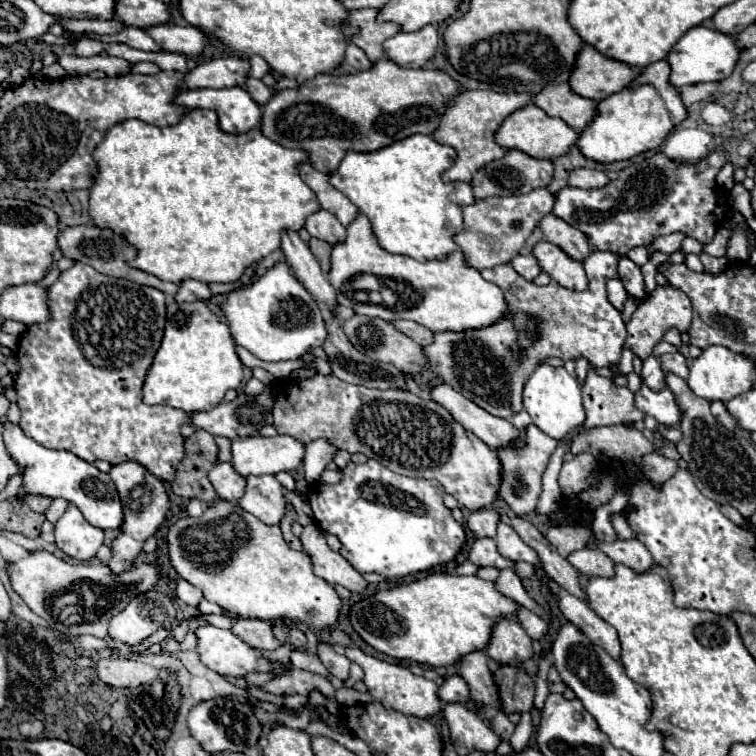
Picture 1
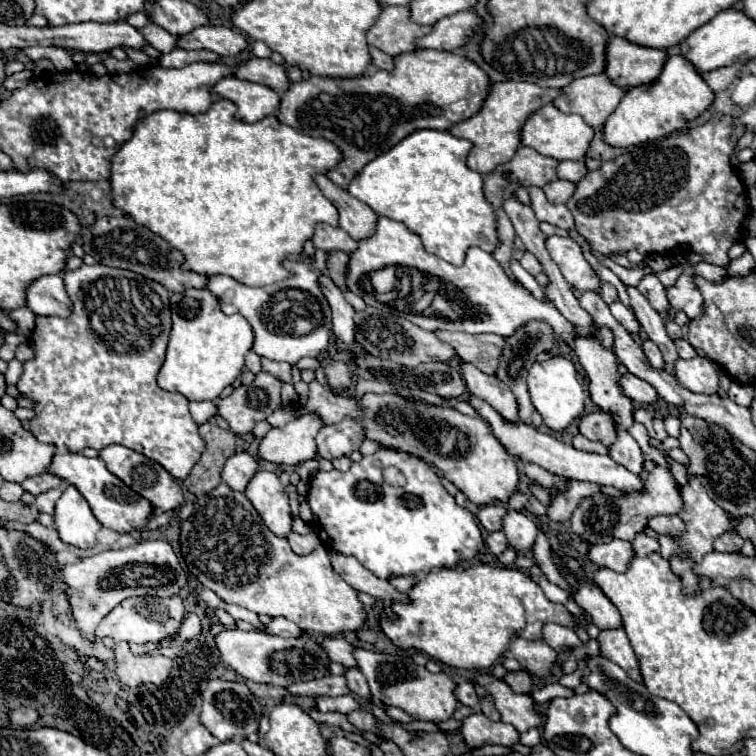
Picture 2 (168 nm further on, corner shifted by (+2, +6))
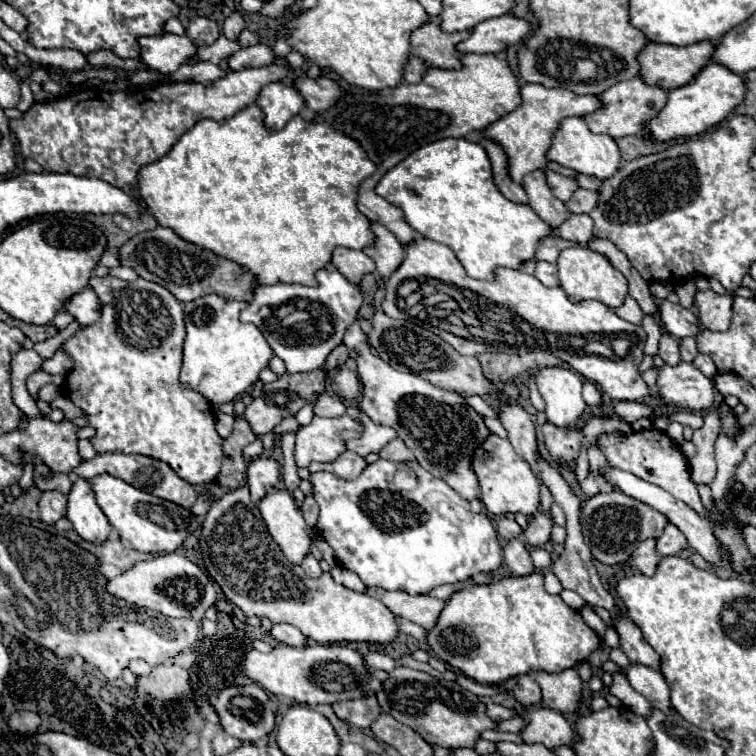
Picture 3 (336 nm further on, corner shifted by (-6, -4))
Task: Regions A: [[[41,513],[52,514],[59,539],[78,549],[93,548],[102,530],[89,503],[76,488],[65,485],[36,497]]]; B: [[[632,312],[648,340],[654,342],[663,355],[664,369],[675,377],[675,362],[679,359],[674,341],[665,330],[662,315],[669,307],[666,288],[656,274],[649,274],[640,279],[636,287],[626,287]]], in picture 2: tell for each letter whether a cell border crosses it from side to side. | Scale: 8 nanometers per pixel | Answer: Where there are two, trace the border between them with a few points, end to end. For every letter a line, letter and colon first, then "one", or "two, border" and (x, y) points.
A: two, border (65, 486), (62, 494), (56, 500), (52, 514)
B: two, border (636, 287), (650, 305), (661, 315)

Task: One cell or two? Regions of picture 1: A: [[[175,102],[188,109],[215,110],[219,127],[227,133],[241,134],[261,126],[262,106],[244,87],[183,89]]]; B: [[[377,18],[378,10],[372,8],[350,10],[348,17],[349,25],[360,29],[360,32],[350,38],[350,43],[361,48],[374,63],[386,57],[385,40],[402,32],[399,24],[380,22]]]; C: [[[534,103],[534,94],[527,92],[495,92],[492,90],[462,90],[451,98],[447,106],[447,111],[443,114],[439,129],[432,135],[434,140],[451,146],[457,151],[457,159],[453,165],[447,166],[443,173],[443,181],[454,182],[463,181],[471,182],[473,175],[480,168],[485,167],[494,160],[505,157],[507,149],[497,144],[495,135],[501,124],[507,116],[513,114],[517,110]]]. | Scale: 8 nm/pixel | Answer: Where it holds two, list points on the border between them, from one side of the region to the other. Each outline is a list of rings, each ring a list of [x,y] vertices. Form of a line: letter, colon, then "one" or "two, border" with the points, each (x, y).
A: one
B: one
C: one

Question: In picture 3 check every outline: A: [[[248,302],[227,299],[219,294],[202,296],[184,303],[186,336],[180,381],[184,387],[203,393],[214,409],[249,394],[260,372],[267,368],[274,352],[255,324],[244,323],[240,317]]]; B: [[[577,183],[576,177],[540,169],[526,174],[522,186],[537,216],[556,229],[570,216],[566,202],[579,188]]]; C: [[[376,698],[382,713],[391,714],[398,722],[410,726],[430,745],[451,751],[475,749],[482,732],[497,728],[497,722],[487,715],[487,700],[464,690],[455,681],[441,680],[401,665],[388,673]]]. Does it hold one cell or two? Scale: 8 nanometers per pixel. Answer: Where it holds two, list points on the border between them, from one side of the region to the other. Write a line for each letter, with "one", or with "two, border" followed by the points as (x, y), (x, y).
A: one
B: two, border (544, 169), (546, 181), (550, 189), (565, 203)
C: one

